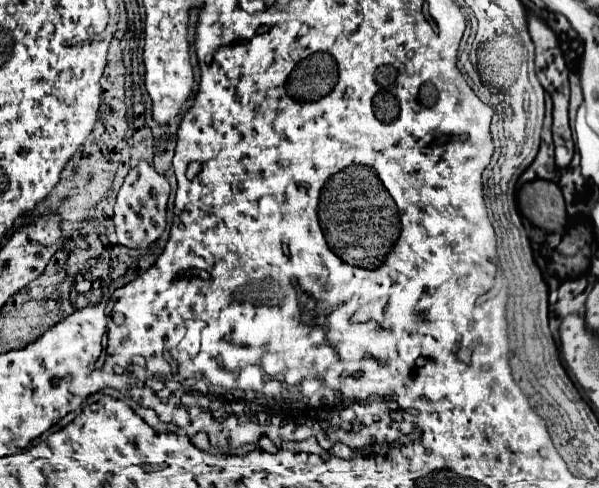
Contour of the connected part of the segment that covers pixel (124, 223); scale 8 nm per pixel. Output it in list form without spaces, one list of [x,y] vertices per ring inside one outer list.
[[[138,163],[124,179],[114,205],[114,225],[118,243],[132,249],[144,249],[154,243],[166,227],[166,201],[170,195],[170,185],[166,177],[158,175],[150,163]]]

